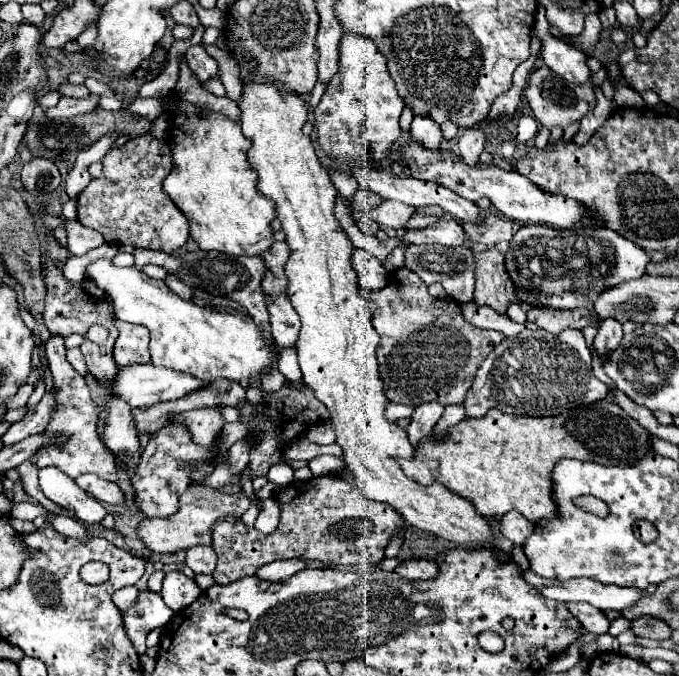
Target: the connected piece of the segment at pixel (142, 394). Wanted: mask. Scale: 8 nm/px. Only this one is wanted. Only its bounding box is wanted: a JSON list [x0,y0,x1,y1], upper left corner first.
[113,364,207,408]

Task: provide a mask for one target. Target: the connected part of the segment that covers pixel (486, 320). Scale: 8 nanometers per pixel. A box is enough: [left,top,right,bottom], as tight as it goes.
[461,302,525,338]

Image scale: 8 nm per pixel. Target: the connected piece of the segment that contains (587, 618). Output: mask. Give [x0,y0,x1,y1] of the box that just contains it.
[565,602,609,634]

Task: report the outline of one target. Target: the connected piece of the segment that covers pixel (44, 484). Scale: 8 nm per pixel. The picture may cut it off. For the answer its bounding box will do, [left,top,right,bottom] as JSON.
[39,468,107,526]

